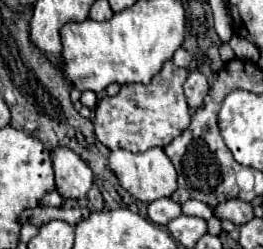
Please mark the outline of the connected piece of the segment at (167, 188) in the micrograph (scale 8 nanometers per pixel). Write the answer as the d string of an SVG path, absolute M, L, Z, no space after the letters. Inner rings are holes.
M151 147L145 153L131 153L131 151L125 151L125 149L111 151L109 167L117 175L119 185L143 203L151 203L151 201L161 199L161 197L171 197L173 191L177 189L175 167L173 167L171 159L167 159L167 155L161 147Z

